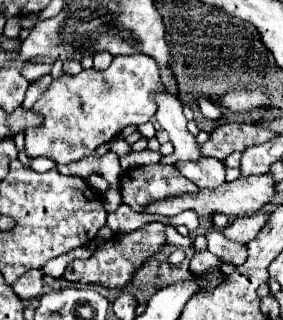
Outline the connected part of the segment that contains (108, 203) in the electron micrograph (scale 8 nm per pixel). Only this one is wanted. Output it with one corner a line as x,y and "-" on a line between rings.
109,185
105,193
103,194
103,205
107,213
116,211
119,205
122,203
122,197
119,187
115,185

